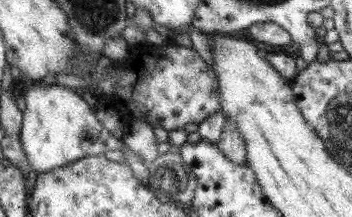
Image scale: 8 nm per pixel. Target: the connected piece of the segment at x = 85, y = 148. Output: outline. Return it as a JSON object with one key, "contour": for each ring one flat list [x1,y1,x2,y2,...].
{"contour":[[36,83,26,91,24,99,26,109,19,136,29,167,38,174,48,173,88,156,121,150,124,144,122,138,113,136,102,126,96,118,95,109,74,89]]}

